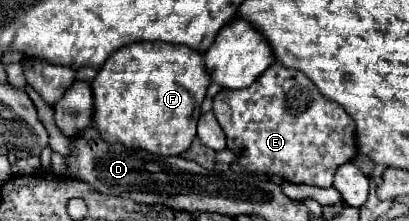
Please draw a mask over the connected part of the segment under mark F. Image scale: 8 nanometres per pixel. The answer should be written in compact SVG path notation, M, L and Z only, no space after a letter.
M129 43L107 59L93 79L95 121L93 127L113 143L139 147L157 155L181 155L189 149L197 121L201 117L201 103L205 99L211 77L205 69L203 55L191 47L171 47L169 43Z

